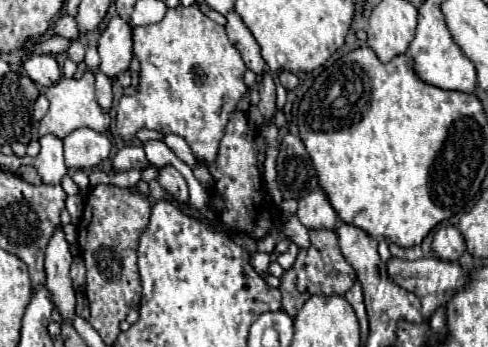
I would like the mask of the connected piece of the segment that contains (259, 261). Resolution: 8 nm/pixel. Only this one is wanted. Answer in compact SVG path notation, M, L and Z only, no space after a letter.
M254 253L252 255L252 267L258 275L268 275L268 265L270 265L270 257L266 253Z

